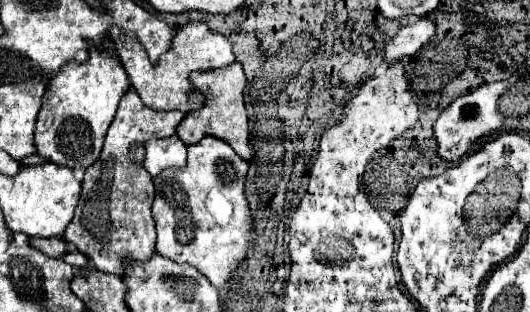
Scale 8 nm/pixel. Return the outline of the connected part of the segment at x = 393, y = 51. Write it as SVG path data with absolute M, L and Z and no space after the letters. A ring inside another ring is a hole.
M420 18L416 24L400 28L398 34L386 44L384 62L392 66L402 58L414 56L434 34L436 34L436 24L430 18Z

